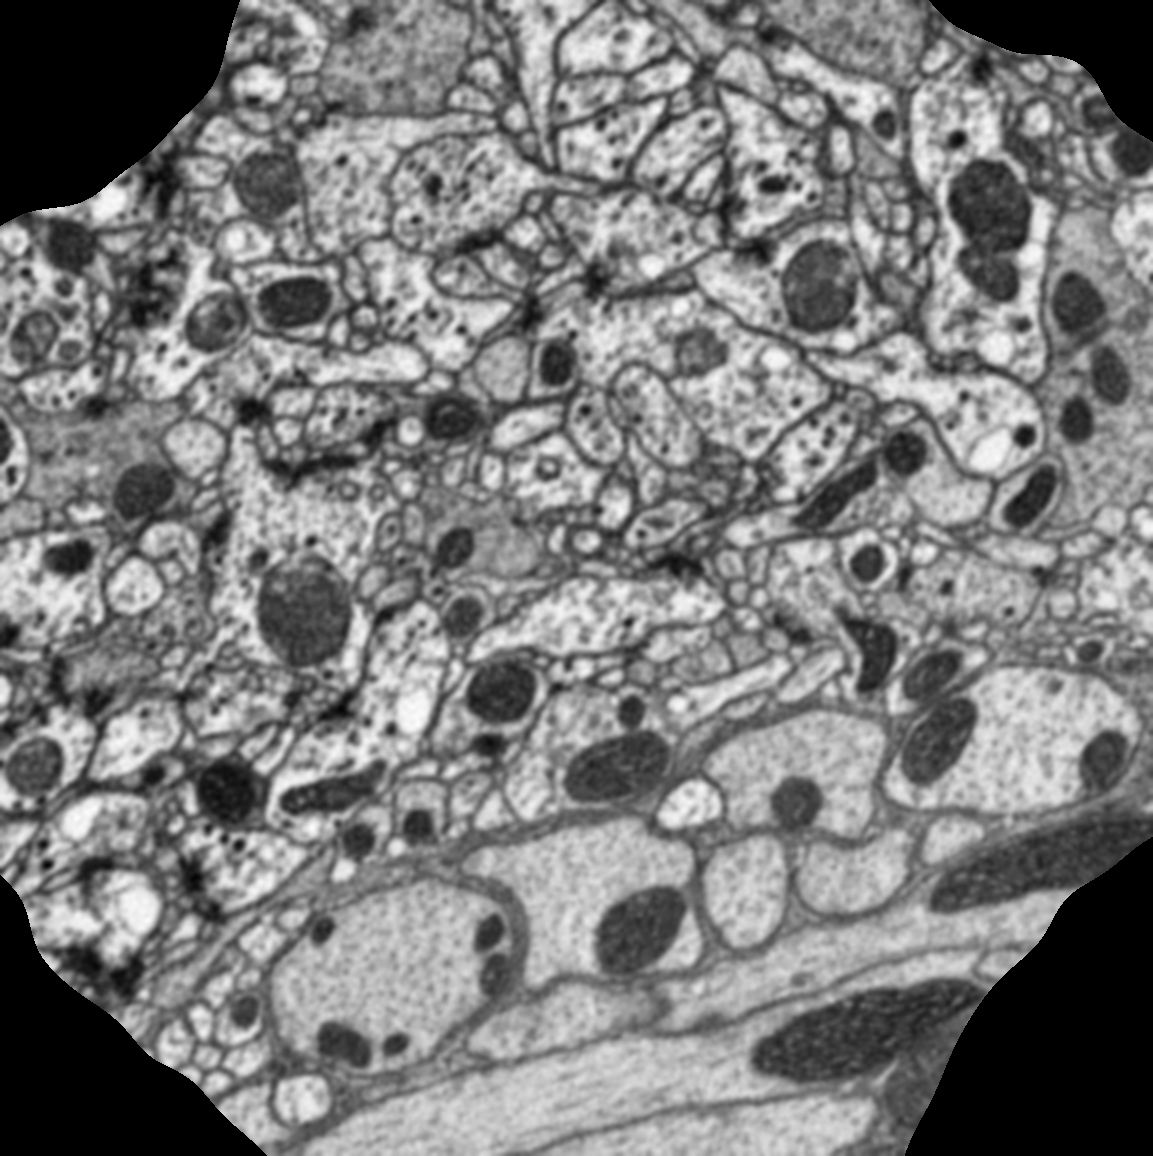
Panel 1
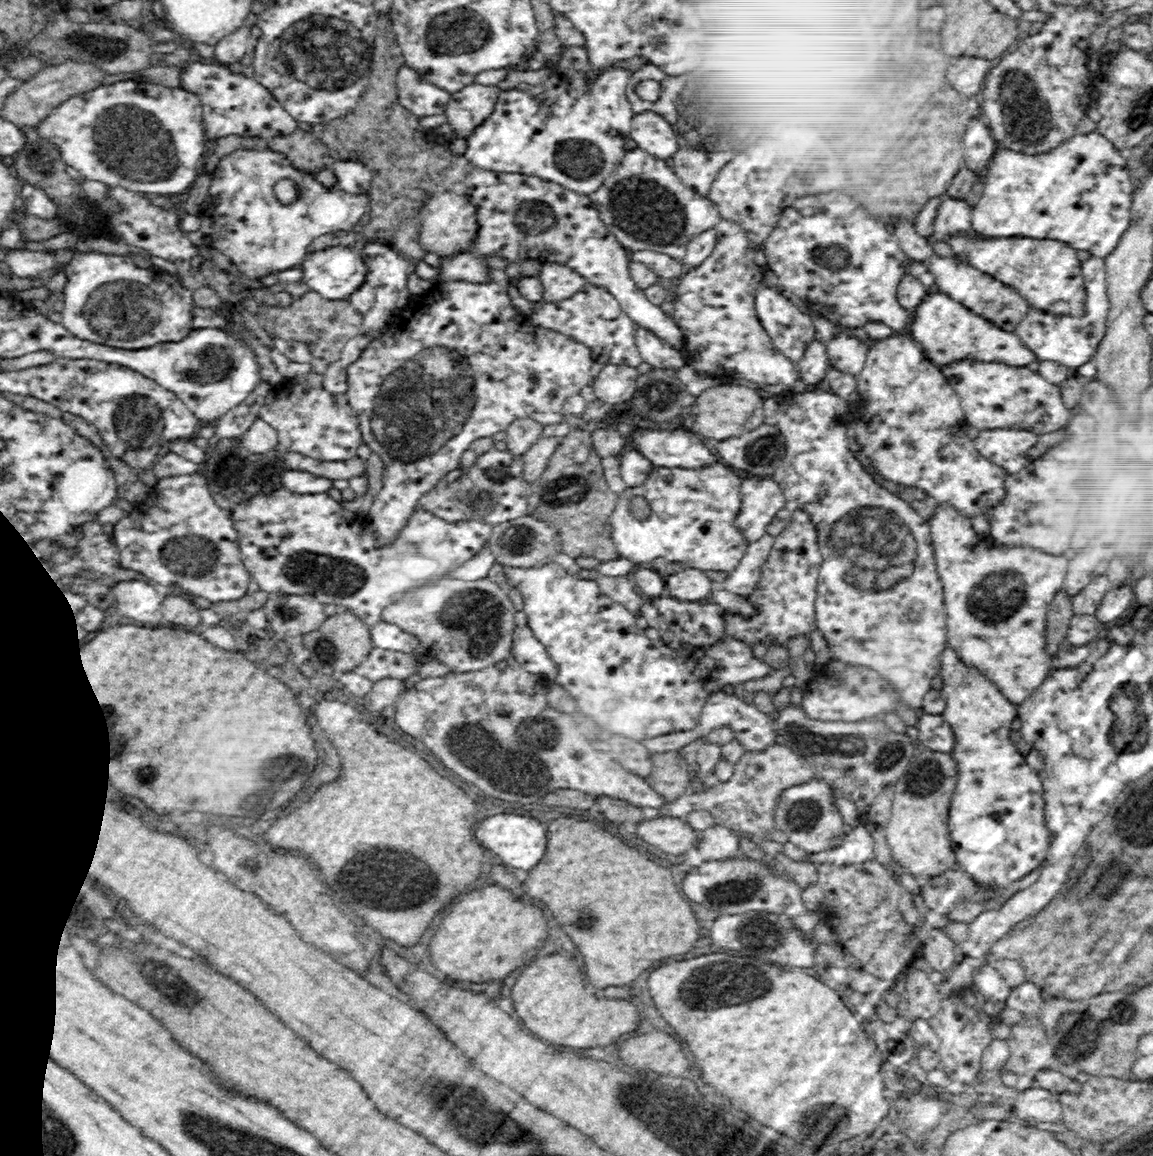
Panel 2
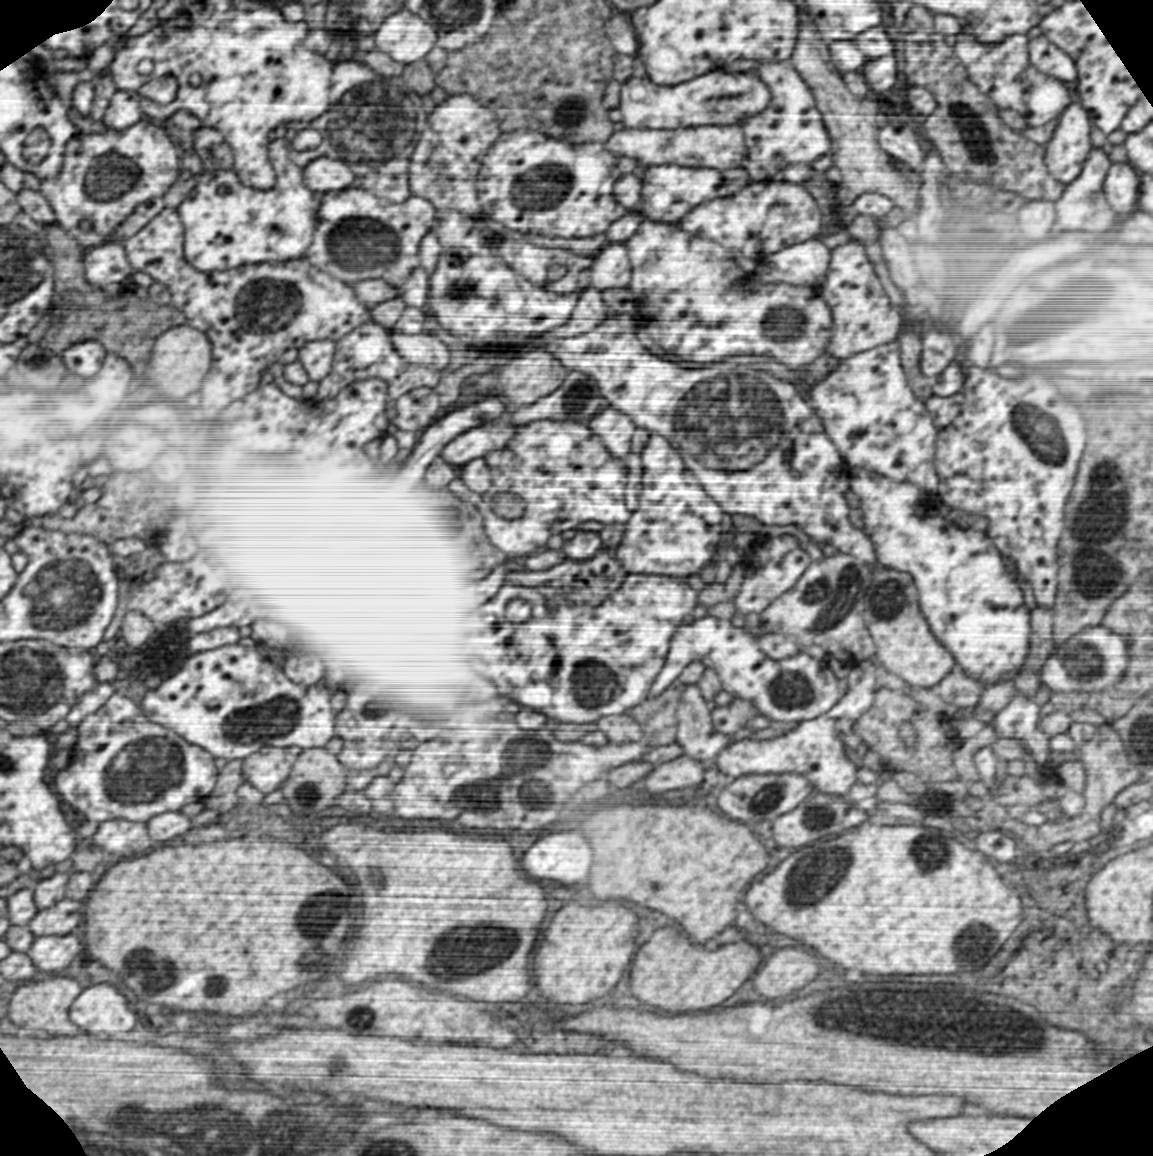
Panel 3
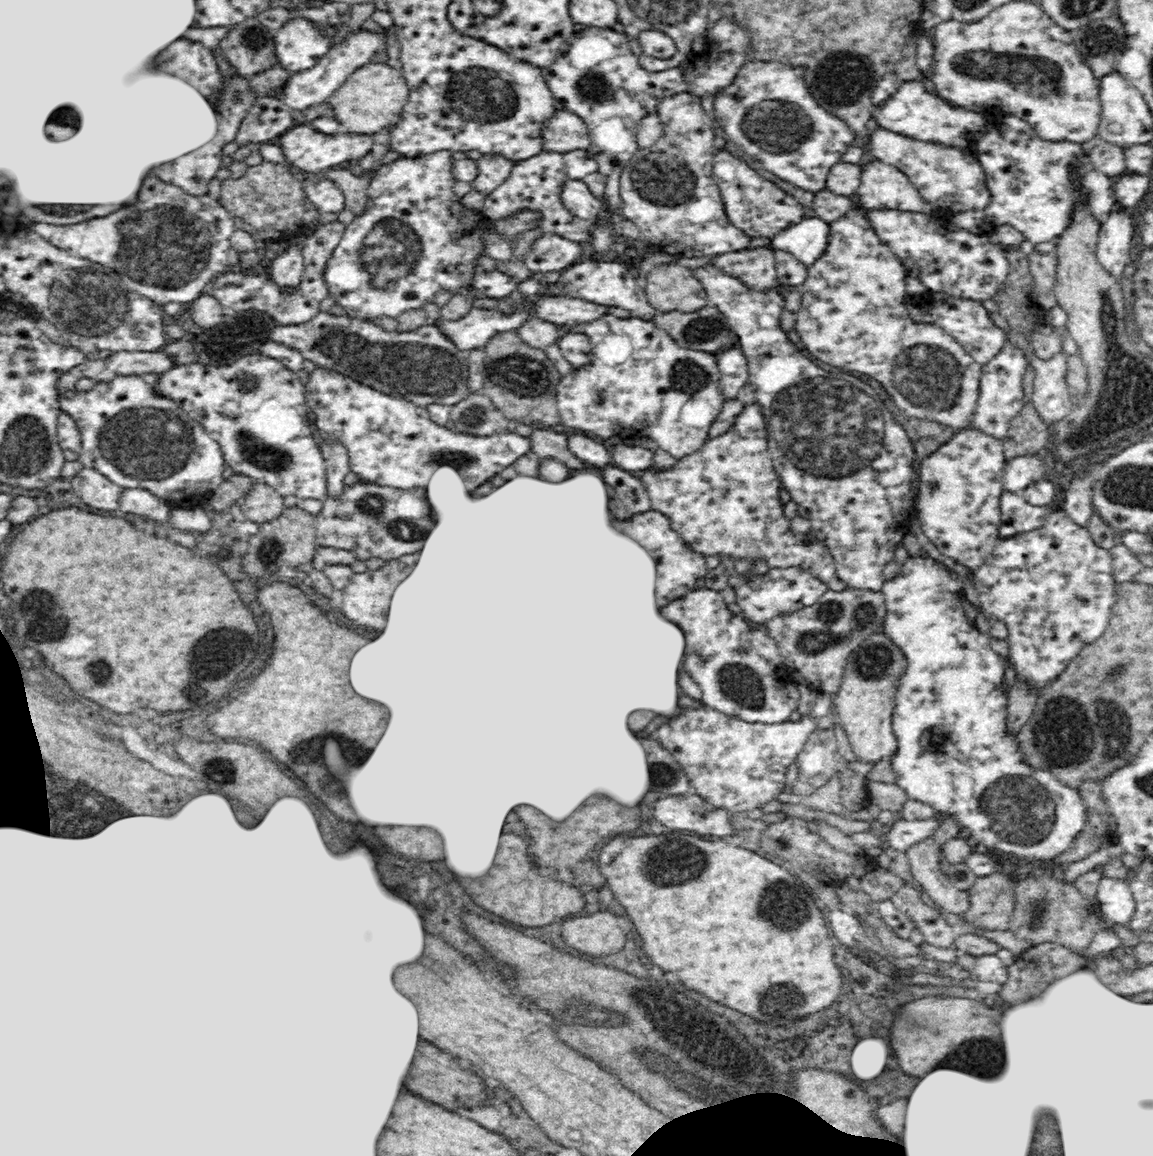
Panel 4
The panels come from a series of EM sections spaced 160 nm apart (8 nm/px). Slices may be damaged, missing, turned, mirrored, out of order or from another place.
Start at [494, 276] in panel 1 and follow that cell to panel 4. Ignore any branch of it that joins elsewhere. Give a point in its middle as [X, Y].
[757, 268]

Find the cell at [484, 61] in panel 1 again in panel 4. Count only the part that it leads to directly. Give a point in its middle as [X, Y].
[913, 112]

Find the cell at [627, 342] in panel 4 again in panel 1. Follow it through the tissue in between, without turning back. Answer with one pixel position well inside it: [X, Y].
[577, 482]

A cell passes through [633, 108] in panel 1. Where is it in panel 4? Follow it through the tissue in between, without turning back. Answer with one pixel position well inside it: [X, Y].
[884, 188]

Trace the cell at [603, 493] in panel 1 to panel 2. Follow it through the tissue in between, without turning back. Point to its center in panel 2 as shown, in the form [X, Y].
[691, 585]

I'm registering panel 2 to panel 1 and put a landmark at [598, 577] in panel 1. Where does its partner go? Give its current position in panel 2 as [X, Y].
[637, 620]

